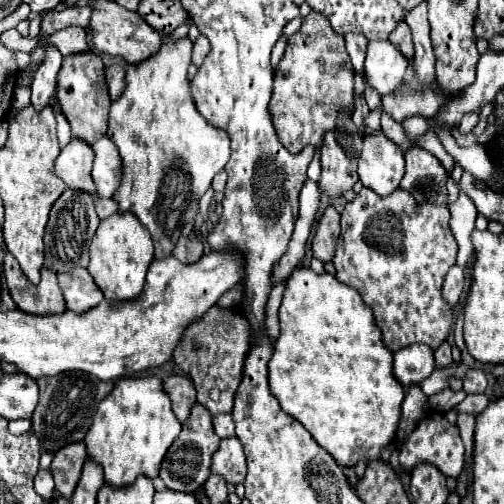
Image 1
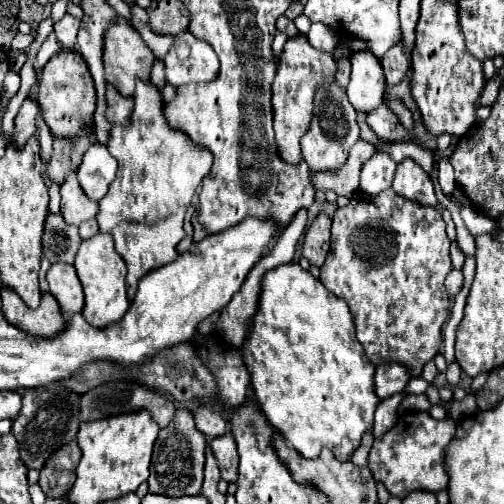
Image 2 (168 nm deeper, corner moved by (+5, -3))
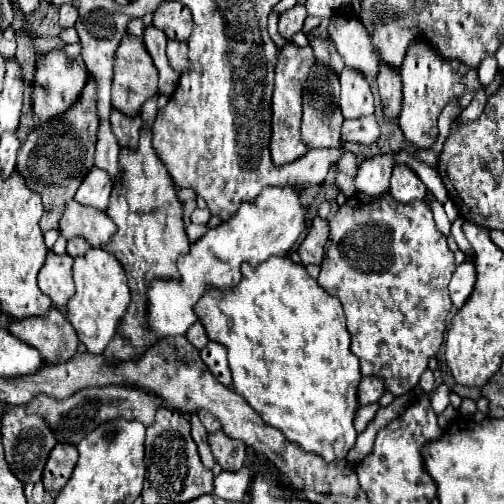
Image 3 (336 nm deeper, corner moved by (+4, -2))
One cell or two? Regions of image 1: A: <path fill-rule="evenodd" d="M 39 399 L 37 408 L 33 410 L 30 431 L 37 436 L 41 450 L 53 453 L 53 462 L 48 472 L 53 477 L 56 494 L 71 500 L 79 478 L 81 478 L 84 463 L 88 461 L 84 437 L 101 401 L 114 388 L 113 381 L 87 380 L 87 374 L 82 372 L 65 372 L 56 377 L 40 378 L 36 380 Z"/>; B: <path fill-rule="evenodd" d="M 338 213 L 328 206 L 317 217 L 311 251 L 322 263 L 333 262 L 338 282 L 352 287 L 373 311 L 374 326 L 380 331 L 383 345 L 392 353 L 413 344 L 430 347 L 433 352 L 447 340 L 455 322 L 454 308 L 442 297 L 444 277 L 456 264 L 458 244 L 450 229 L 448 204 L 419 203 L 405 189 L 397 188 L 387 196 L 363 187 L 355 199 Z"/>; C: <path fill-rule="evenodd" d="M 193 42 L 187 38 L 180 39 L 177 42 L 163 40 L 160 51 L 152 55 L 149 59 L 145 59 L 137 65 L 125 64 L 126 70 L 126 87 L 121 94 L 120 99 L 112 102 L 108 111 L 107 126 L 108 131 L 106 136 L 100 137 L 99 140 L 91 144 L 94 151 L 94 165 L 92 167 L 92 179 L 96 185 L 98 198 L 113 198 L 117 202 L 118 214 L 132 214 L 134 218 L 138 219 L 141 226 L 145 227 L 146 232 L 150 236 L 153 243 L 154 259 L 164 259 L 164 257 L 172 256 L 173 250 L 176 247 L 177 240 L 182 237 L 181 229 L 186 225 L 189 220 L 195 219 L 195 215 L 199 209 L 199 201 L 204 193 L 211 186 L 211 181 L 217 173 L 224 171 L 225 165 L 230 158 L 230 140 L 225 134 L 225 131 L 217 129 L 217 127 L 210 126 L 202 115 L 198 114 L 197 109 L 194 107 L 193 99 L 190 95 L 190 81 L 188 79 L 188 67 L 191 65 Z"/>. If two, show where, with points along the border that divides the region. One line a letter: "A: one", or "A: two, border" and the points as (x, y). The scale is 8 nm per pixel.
A: two, border (83, 441), (71, 442), (54, 454)
B: two, border (340, 214), (340, 233), (332, 260)
C: two, border (106, 136), (113, 144), (120, 158), (120, 181), (113, 191), (112, 197)

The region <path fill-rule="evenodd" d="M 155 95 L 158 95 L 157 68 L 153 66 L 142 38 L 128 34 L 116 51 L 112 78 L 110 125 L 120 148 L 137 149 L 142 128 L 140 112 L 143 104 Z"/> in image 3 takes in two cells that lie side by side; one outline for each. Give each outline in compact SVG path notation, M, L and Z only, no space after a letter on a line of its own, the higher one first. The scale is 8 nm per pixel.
M128 34L121 40L114 60L114 76L112 78L112 109L133 117L140 114L142 106L149 98L158 95L158 71L142 38Z
M112 109L110 112L110 125L113 136L116 137L120 148L135 150L138 147L142 128L141 115L129 117Z

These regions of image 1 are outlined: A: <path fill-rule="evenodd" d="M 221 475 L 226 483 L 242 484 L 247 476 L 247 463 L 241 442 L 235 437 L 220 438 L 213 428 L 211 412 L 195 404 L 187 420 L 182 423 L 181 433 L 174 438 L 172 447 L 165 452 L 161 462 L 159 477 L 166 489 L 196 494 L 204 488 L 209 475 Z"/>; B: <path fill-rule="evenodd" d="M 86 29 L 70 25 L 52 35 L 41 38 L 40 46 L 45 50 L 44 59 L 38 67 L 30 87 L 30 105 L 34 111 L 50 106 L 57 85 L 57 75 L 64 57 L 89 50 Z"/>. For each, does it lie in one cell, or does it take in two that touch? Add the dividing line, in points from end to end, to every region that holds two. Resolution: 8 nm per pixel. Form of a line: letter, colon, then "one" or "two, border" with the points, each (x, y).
A: two, border (221, 438), (212, 454), (210, 464), (212, 473)
B: two, border (48, 36), (47, 40), (64, 56)

